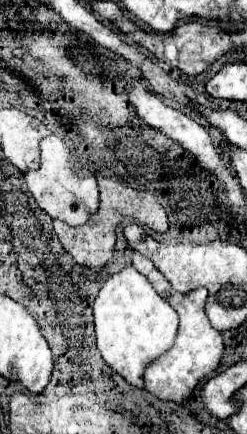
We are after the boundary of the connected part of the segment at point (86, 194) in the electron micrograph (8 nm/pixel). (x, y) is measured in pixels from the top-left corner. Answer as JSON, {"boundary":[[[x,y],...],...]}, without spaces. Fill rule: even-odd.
{"boundary":[[[55,134],[43,138],[39,148],[41,148],[41,164],[39,164],[39,168],[37,170],[27,170],[23,174],[35,202],[51,218],[59,218],[69,226],[85,224],[89,220],[89,216],[99,208],[99,190],[97,190],[95,176],[91,172],[81,174],[81,172],[75,170],[71,150]]]}

